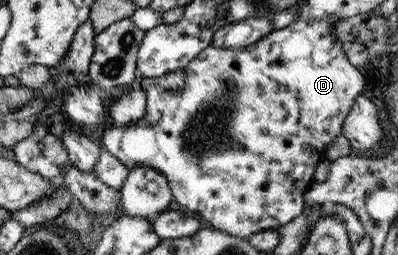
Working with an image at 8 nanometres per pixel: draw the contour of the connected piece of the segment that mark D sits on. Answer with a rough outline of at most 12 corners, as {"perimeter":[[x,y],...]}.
{"perimeter":[[339,22],[207,46],[101,134],[234,237],[304,214],[366,78]]}

